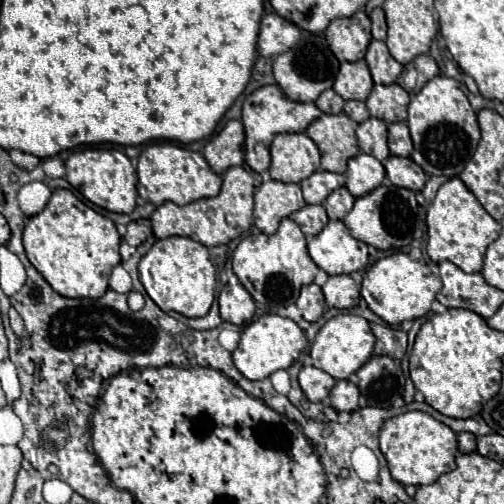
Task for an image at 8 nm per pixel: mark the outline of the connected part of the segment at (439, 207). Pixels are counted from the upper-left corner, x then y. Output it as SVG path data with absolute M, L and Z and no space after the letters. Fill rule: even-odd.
M459 178L447 180L433 204L427 210L427 254L433 262L449 260L457 264L463 272L481 272L483 258L487 246L497 240L501 232L501 224L495 222L485 208L479 204L479 200L467 190L467 186Z

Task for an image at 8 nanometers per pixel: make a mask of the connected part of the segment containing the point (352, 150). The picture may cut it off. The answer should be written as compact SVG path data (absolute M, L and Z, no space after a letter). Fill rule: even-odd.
M321 114L309 124L307 134L321 152L321 170L343 174L347 160L359 154L355 138L357 122L347 114Z

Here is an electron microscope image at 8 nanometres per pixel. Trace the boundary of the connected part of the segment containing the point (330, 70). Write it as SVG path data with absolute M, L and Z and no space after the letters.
M303 34L301 38L289 52L277 56L273 60L273 76L281 90L295 102L315 102L317 96L333 86L335 74L339 70L339 62L329 50L323 34Z

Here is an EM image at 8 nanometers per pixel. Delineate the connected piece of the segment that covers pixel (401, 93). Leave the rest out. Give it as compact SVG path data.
M399 84L375 86L367 98L367 108L371 116L383 120L385 124L407 120L409 94Z

